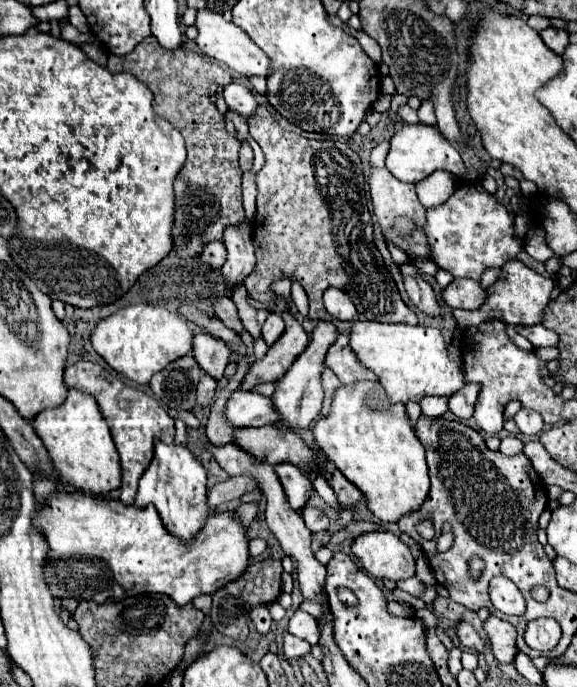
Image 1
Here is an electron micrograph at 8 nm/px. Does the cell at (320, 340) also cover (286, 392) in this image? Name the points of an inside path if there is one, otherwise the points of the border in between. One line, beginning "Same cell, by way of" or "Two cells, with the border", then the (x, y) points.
Same cell, by way of (302, 371)

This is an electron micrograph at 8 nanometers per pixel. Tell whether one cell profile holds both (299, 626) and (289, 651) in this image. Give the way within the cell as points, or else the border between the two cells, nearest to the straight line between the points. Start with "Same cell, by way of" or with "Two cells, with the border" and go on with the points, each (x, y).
Two cells, with the border (288, 632), (295, 637), (300, 637), (312, 646)

